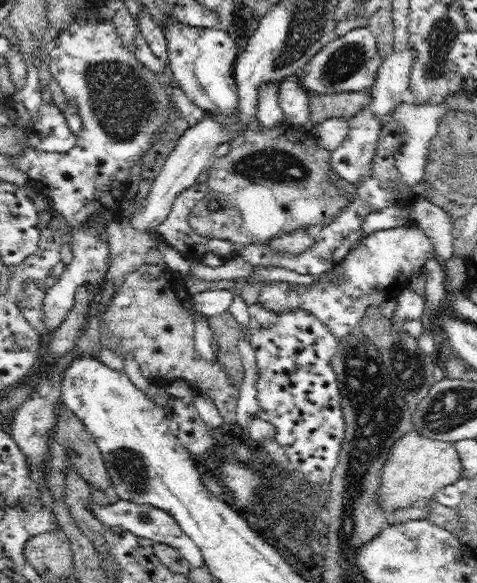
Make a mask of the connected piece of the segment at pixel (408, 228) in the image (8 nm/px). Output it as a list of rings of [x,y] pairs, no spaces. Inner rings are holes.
[[[414,222],[376,231],[363,239],[333,267],[333,271],[341,273],[341,282],[330,282],[328,278],[320,278],[308,284],[308,287],[290,287],[288,282],[267,283],[259,292],[258,302],[262,307],[274,312],[308,312],[319,319],[339,342],[358,327],[368,307],[379,306],[383,301],[396,299],[400,292],[408,288],[414,271],[422,270],[430,257],[435,257],[432,241]]]

